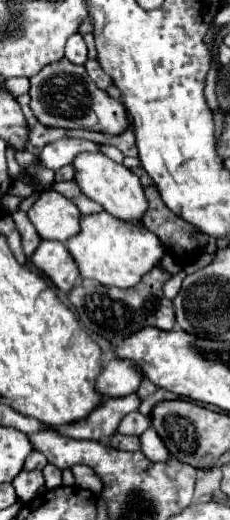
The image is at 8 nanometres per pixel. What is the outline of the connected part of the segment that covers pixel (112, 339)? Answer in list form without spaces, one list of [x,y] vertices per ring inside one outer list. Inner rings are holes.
[[[154,268],[148,274],[144,274],[140,286],[134,286],[130,290],[108,288],[94,280],[82,280],[78,286],[74,286],[70,290],[68,300],[74,306],[82,328],[106,338],[112,346],[118,346],[124,338],[128,338],[130,334],[136,334],[140,328],[146,328],[146,326],[154,326],[160,330],[174,328],[172,302],[168,298],[164,298],[164,294],[162,294],[162,284],[168,278],[170,276],[166,272],[162,272],[160,268]]]

